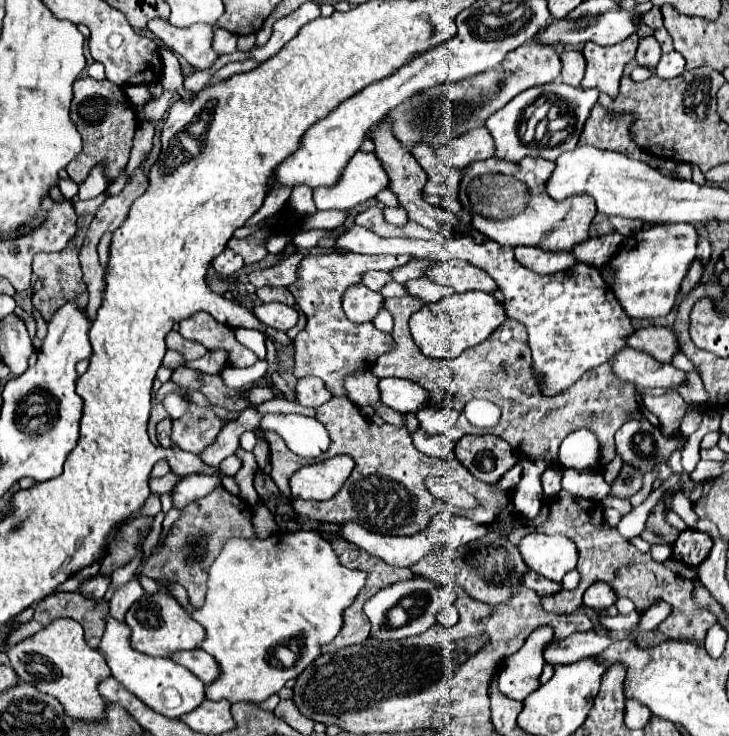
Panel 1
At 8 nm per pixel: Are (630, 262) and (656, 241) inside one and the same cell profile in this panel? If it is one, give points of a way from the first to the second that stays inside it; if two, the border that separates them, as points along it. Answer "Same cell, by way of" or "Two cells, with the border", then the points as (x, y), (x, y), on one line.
Same cell, by way of (644, 254)

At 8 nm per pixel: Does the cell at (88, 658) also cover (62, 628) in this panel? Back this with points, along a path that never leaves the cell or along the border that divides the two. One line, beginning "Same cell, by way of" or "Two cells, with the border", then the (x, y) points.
Same cell, by way of (77, 654)

